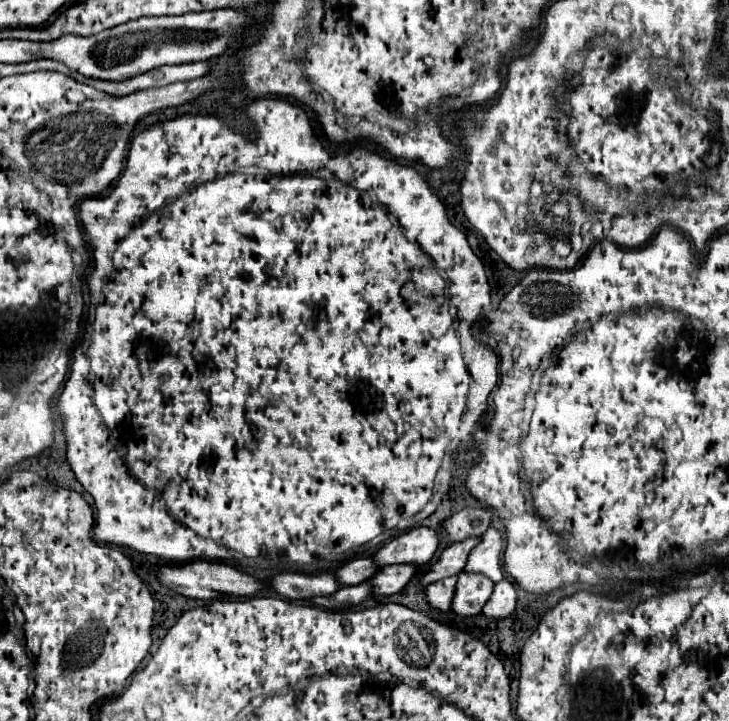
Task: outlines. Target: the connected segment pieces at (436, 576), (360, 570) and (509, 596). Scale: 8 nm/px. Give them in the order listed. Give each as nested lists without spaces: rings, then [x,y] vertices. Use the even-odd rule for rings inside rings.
[[[472,537],[472,539],[466,539],[466,541],[460,541],[460,543],[452,543],[450,547],[446,547],[440,555],[440,559],[430,565],[430,569],[424,573],[422,577],[422,583],[428,585],[432,581],[440,581],[440,579],[446,579],[446,577],[452,577],[452,575],[460,575],[464,571],[464,565],[468,561],[468,553],[480,543],[480,537]]]
[[[370,557],[368,559],[352,559],[336,571],[336,577],[346,587],[346,585],[358,585],[358,583],[372,579],[376,575],[376,571],[380,571],[380,567],[376,565],[374,559],[370,559]]]
[[[502,579],[500,583],[494,585],[494,593],[484,605],[482,613],[492,619],[502,619],[508,617],[514,609],[516,609],[516,587],[512,581]]]

